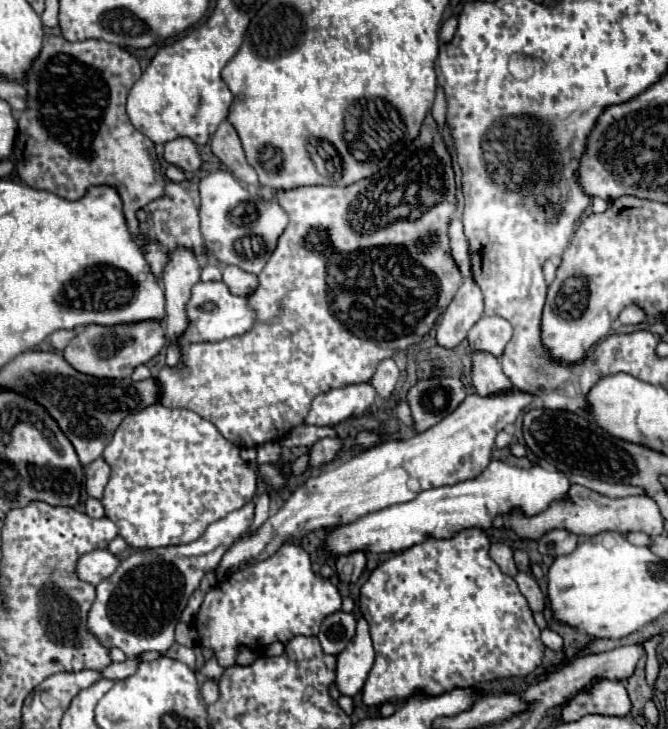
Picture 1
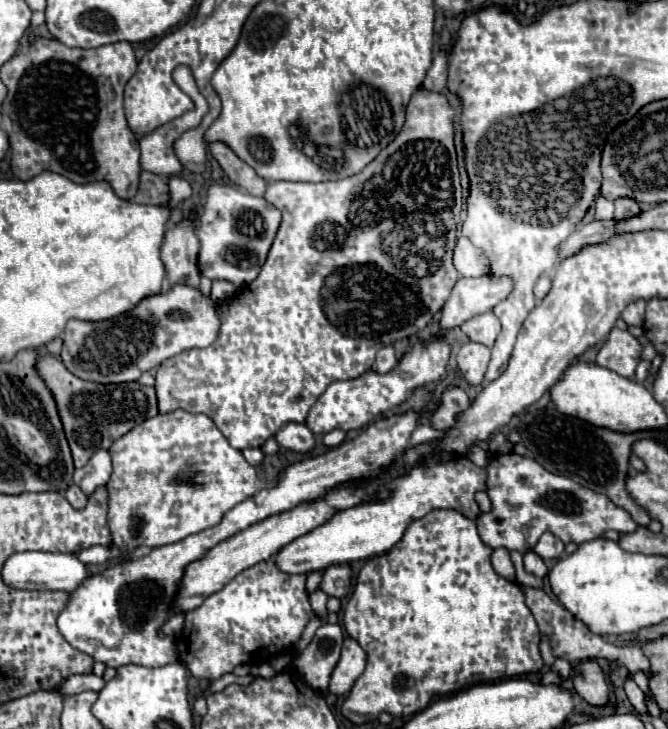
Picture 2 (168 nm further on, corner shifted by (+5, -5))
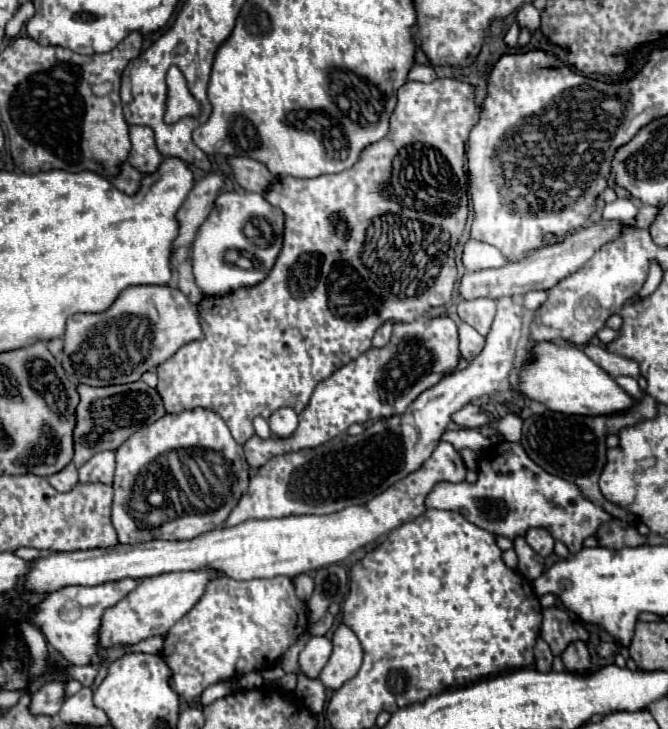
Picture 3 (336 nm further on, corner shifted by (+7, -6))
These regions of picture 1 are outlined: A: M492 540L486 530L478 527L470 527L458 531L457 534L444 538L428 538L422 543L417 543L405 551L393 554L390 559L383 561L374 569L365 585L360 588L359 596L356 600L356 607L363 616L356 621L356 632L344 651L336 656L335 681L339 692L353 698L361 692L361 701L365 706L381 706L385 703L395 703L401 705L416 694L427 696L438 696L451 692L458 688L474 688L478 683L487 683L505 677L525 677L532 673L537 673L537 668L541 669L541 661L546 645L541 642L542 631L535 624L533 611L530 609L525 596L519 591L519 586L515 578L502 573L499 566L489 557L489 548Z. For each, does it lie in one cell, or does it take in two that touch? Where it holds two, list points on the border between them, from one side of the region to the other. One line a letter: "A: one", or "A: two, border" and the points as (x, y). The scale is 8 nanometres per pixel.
A: two, border (362, 616), (368, 625), (374, 661), (360, 691)

